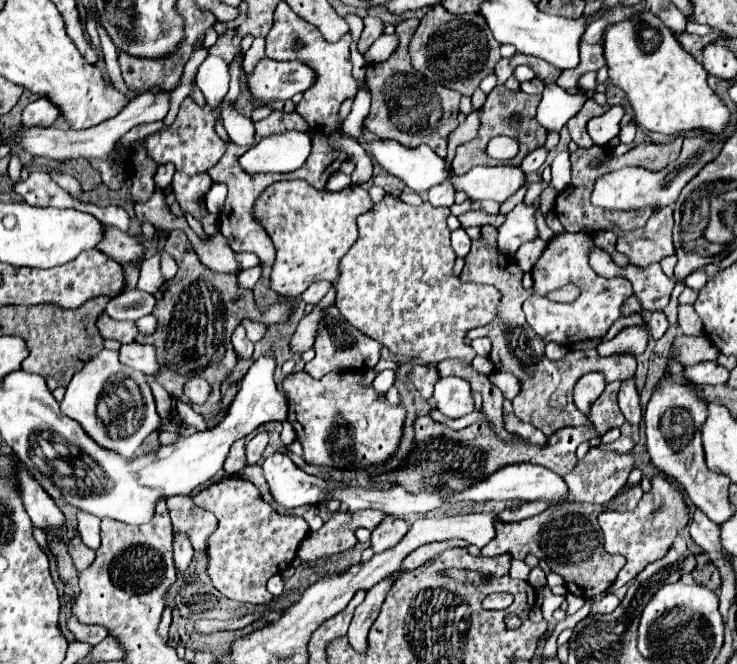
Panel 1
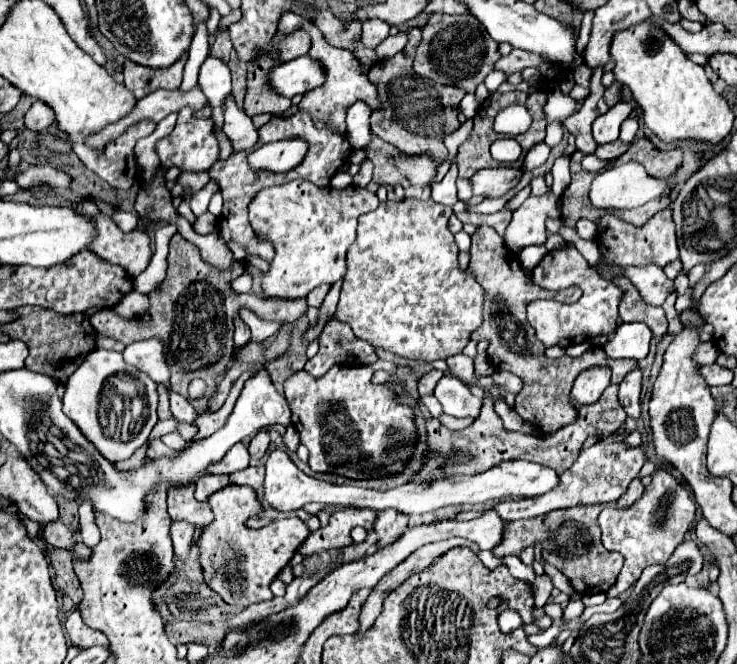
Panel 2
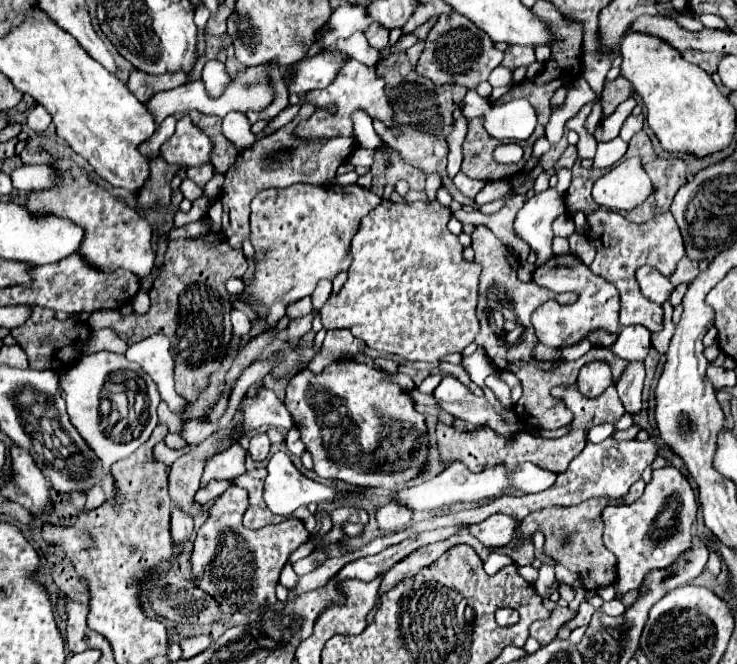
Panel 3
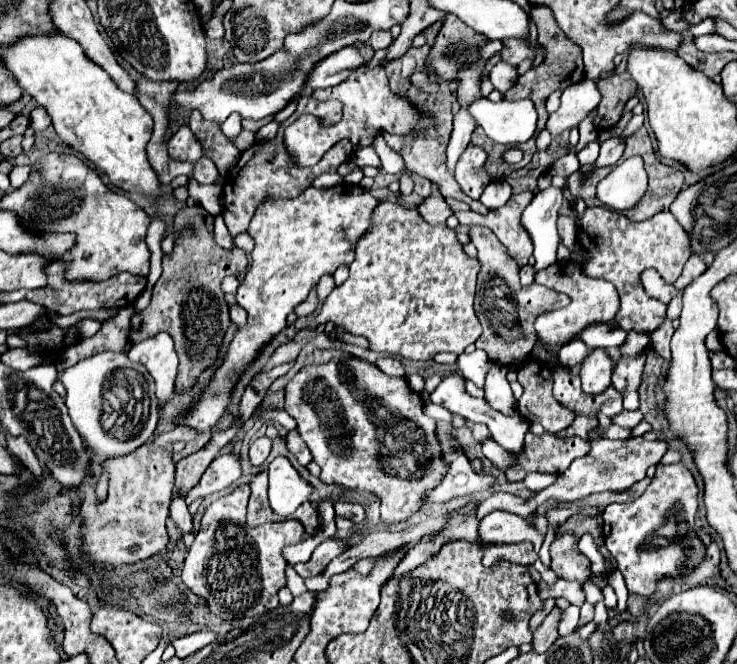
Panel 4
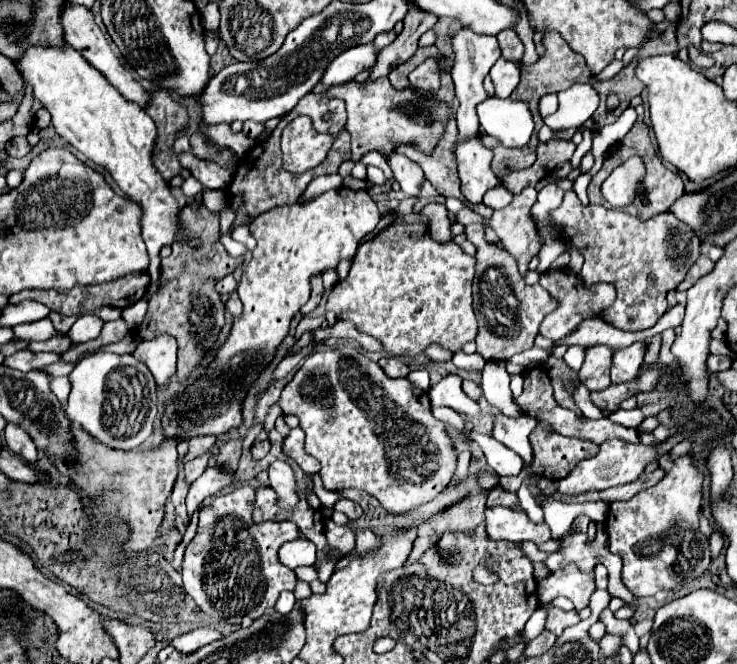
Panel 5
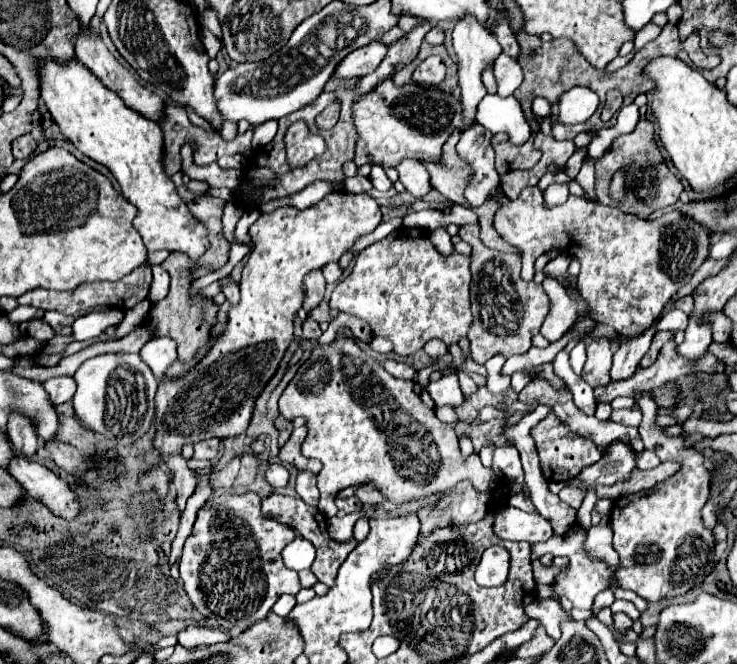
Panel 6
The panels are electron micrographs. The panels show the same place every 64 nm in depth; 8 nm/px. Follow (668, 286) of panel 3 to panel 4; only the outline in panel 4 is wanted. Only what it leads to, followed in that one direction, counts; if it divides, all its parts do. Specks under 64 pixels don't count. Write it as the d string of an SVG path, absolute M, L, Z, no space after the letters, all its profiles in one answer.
M654 268L644 270L644 272L640 274L640 278L642 278L642 286L644 286L646 294L652 296L652 298L656 298L656 300L660 300L662 304L668 304L670 298L678 292L672 284L666 284L666 282L662 280L662 276L660 276Z

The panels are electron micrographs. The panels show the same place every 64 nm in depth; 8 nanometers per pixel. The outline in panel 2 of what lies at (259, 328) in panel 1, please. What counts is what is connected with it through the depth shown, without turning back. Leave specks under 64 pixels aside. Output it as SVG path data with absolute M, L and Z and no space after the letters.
M242 310L240 312L240 318L244 320L244 324L250 328L250 338L252 338L252 342L262 342L262 340L266 340L268 336L272 336L272 334L276 334L278 332L278 328L282 326L280 322L262 322L262 320L258 320L252 312L248 312L248 310Z

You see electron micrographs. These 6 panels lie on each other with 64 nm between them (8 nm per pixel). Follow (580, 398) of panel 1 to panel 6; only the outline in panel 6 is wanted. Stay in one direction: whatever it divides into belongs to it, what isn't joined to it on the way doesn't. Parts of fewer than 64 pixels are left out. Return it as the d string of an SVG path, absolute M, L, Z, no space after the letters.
M596 338L586 346L588 360L582 370L582 380L592 388L606 386L610 382L610 364L612 364L612 344L606 338Z

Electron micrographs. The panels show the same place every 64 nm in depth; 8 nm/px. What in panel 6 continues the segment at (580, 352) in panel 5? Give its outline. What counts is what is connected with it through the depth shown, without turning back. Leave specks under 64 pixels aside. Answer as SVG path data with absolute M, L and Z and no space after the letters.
M578 342L578 344L570 350L570 366L572 366L572 370L574 370L578 376L582 375L584 362L586 362L586 344L584 344L584 342Z

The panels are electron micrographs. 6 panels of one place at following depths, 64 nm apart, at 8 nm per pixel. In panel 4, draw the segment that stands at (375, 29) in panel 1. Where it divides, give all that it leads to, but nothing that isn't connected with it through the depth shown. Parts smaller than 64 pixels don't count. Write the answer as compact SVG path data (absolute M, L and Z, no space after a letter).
M376 30L376 32L372 32L372 36L370 36L370 46L372 46L374 50L386 48L388 44L392 44L392 36L390 36L390 32L384 32L384 30Z

